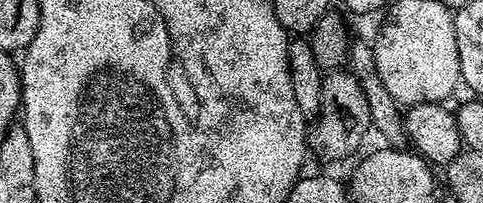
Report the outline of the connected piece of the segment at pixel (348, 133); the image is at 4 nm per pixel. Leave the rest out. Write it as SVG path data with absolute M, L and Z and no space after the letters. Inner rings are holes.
M339 69L337 71L327 71L321 76L322 96L316 122L308 135L308 147L311 152L314 151L322 159L342 159L345 155L350 155L366 139L366 131L371 130L370 114L368 113L368 101L364 98L364 89L360 87L360 81L349 69Z

